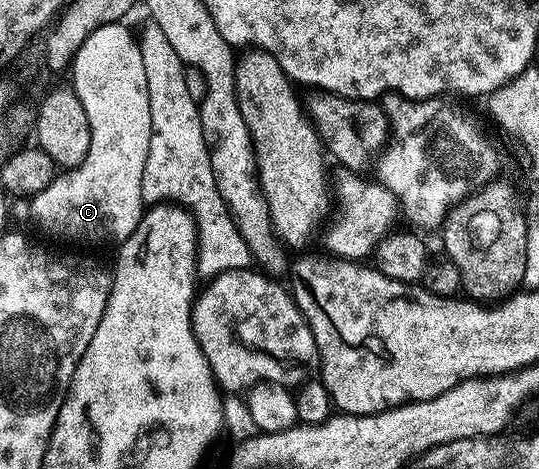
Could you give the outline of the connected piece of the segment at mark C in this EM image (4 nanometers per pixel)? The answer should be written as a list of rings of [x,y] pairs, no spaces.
[[[125,23],[100,26],[97,30],[91,31],[86,41],[79,47],[71,62],[73,71],[73,82],[71,88],[76,93],[79,103],[83,105],[83,111],[87,111],[87,123],[91,127],[91,147],[87,147],[87,155],[83,163],[71,170],[64,170],[54,176],[51,183],[43,191],[39,191],[28,202],[29,213],[33,221],[49,237],[61,237],[63,239],[75,239],[77,241],[111,241],[122,242],[129,238],[131,233],[138,226],[139,219],[145,210],[145,200],[142,195],[143,167],[147,163],[147,147],[151,143],[151,99],[147,95],[147,71],[143,71],[143,55],[138,38],[128,29]]]

